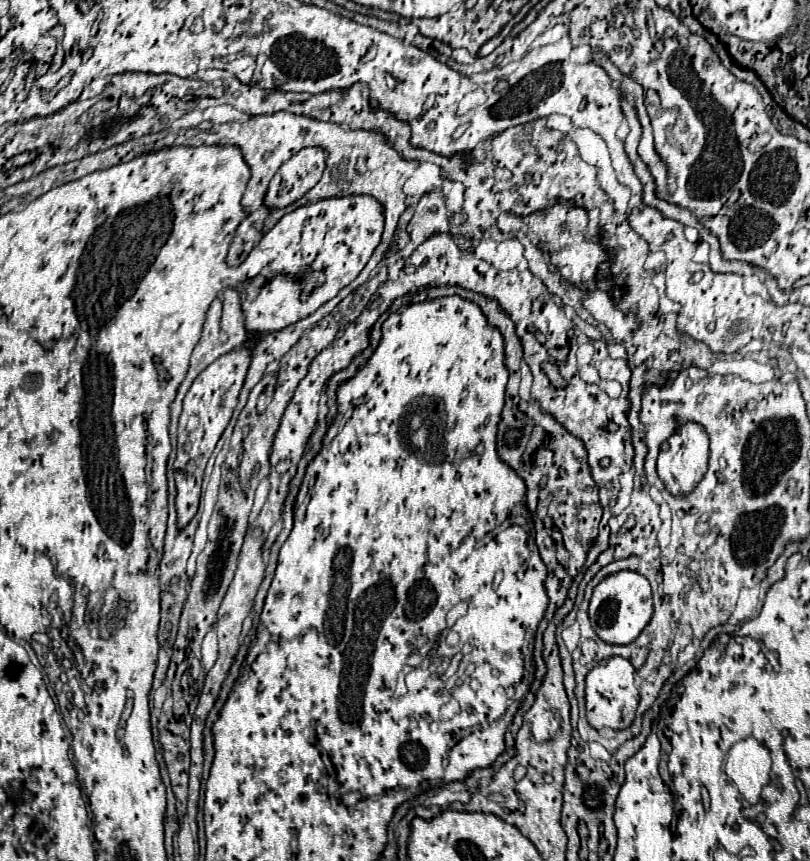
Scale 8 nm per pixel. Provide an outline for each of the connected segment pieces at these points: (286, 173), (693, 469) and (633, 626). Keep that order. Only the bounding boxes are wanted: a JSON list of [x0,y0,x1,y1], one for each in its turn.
[[266,146,326,208],[656,422,708,496],[588,570,652,644]]

